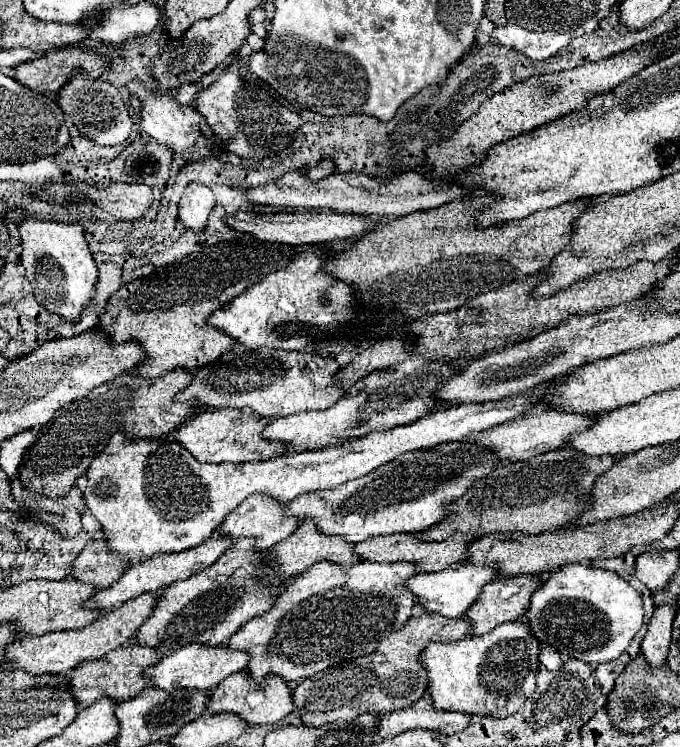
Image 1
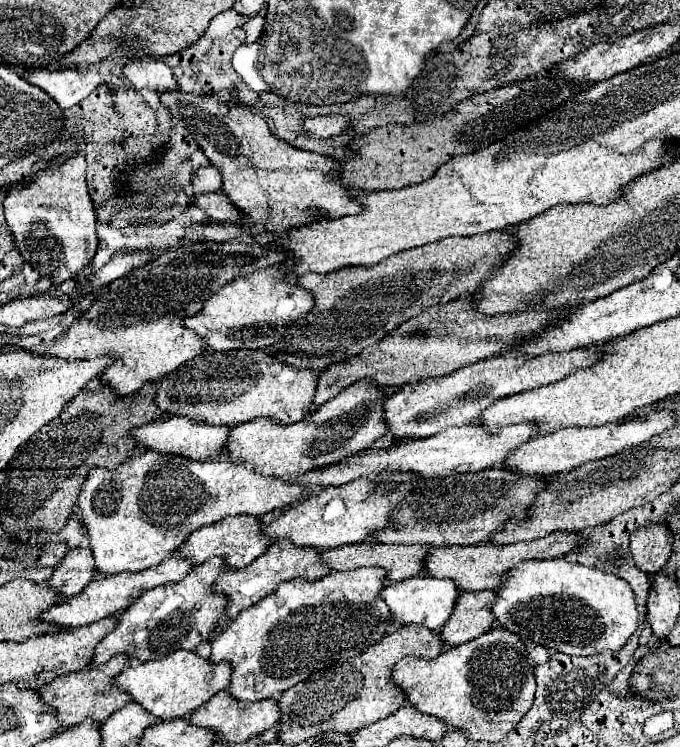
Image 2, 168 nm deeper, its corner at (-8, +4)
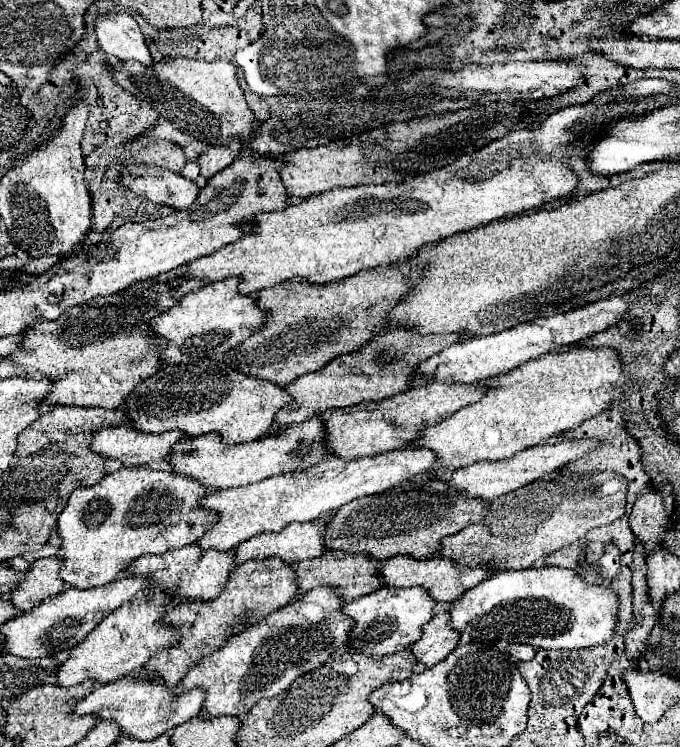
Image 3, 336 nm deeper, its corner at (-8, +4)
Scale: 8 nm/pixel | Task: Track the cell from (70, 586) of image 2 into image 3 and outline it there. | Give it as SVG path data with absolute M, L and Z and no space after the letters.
M53 556L53 558L41 558L31 564L31 570L25 574L25 578L19 582L19 586L11 592L13 604L27 612L39 602L47 598L55 598L65 590L65 582L59 578L63 562Z

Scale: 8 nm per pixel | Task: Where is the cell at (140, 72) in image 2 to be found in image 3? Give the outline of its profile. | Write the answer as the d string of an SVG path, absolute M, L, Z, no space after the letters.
M119 12L119 14L105 14L97 16L97 40L105 54L121 62L137 60L143 66L153 66L155 60L147 48L145 36L139 30L139 24L133 16Z

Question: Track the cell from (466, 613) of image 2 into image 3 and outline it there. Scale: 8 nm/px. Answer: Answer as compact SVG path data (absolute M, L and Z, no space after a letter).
M443 608L423 626L423 638L411 646L413 654L421 660L423 666L431 668L441 662L457 644L459 644L459 630L449 626L449 608Z

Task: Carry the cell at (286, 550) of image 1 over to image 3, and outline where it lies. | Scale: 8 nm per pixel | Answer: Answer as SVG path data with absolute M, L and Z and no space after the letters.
M271 556L263 560L249 560L237 566L235 574L229 578L229 586L223 588L223 592L217 598L201 602L183 600L173 610L169 610L165 622L171 622L179 628L181 642L171 650L155 654L155 658L151 658L143 666L141 674L149 676L151 672L157 672L159 676L165 678L169 686L175 686L197 660L215 652L215 648L219 648L231 634L237 634L247 626L263 620L267 614L271 614L271 610L289 604L295 598L295 592L297 592L295 568L287 566L287 562L283 562L281 558Z

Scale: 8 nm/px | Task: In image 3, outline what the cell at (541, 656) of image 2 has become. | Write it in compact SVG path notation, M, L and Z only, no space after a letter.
M511 644L511 646L507 648L507 652L509 652L513 658L517 658L517 660L531 660L537 650L535 650L533 646L527 646L527 644Z

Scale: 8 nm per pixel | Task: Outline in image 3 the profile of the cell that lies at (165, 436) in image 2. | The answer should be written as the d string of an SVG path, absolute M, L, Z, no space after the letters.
M131 426L103 428L97 434L99 438L93 438L91 450L101 452L109 458L119 458L123 466L167 460L173 454L173 446L187 440L187 434L181 434L181 430L147 434L135 428L131 430Z

